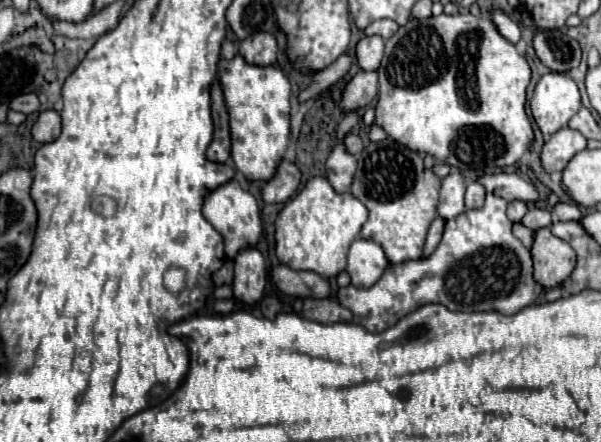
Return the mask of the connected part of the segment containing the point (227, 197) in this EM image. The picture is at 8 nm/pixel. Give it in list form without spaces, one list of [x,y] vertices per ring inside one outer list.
[[[233,179],[227,181],[225,185],[211,189],[205,195],[205,205],[203,205],[203,217],[221,233],[223,241],[225,241],[225,255],[229,259],[233,259],[241,249],[253,247],[259,243],[259,237],[263,233],[263,225],[261,225],[261,215],[259,215],[259,205],[255,201],[255,197],[247,191],[241,189],[241,185]]]

